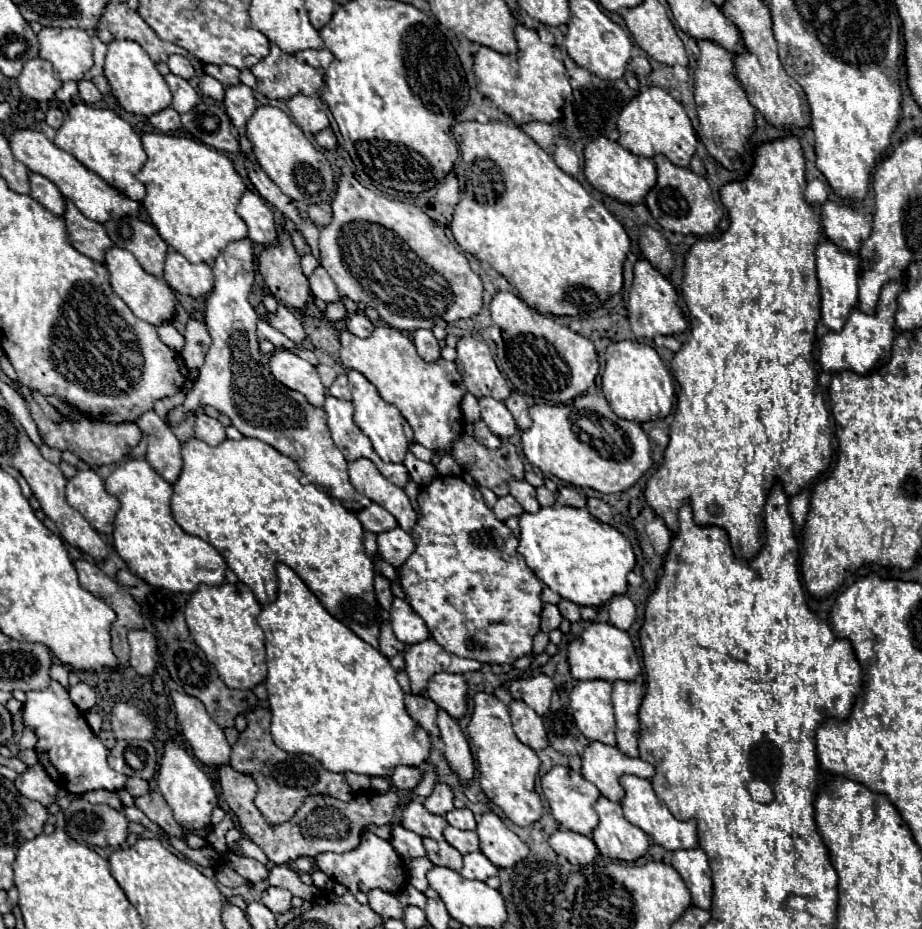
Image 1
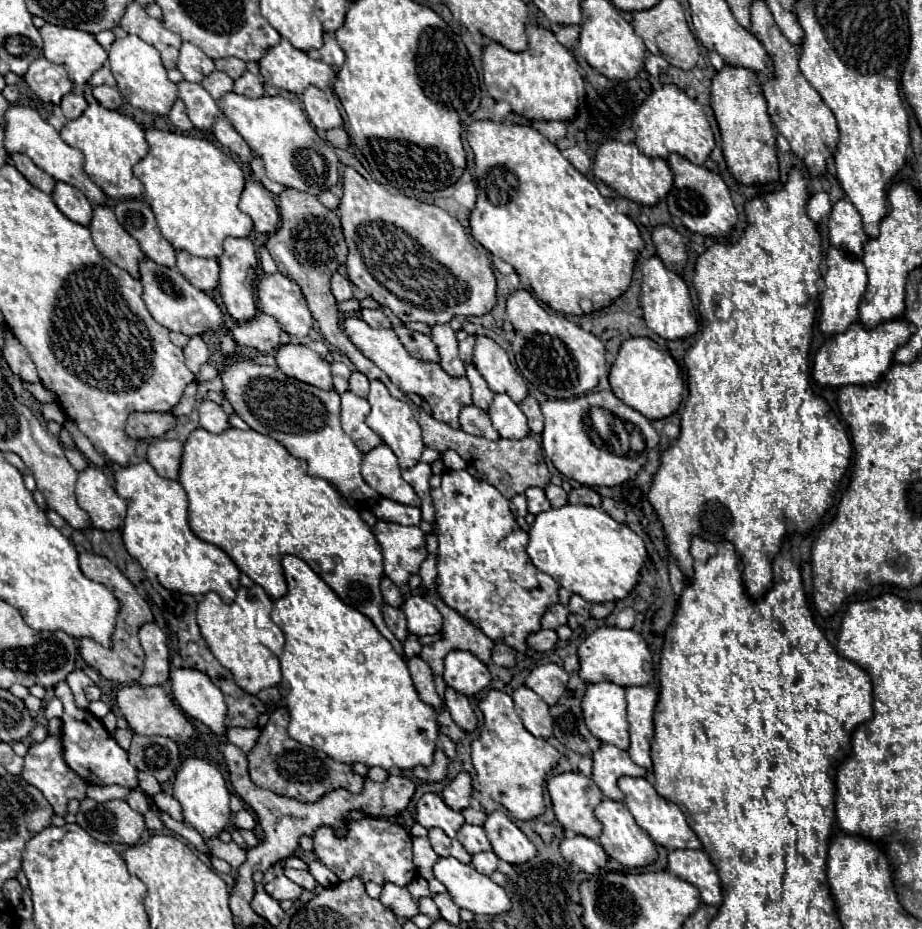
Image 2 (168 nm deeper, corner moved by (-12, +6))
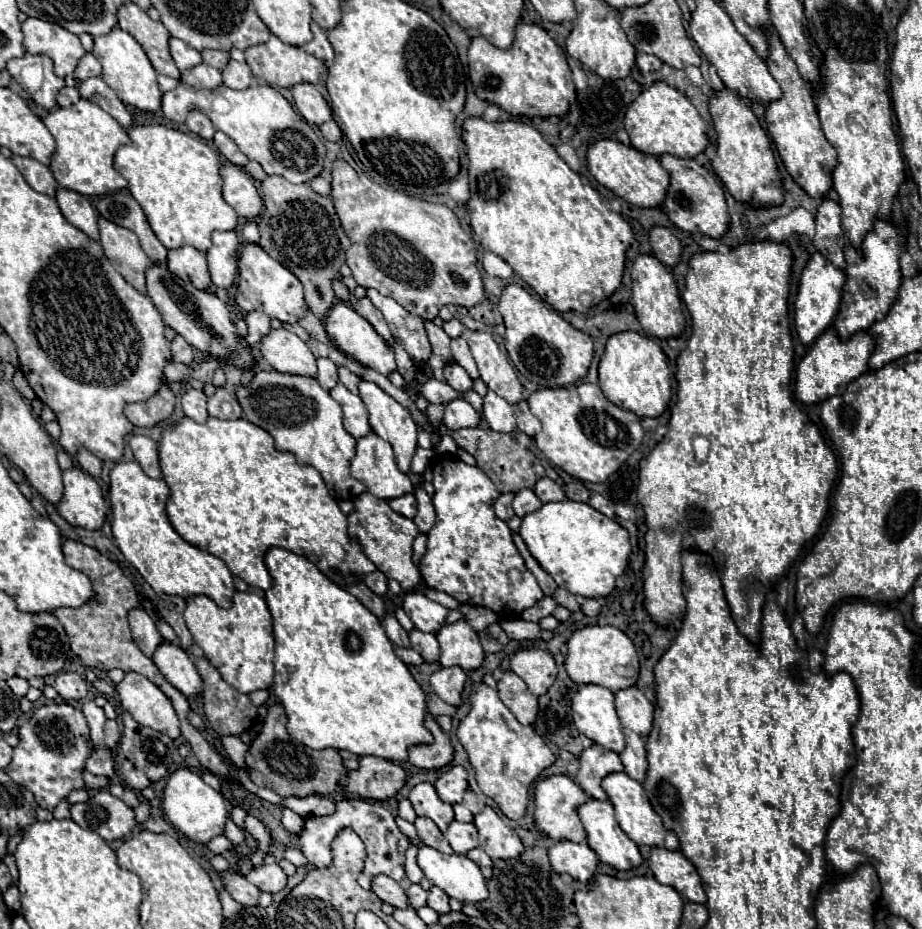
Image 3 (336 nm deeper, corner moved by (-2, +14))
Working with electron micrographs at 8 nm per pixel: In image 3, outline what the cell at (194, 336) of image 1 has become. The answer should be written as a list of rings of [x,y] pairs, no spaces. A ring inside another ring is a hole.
[[[250,312],[246,316],[246,322],[248,322],[246,340],[248,340],[250,346],[258,344],[270,332],[270,318],[266,314],[262,314],[262,312]]]

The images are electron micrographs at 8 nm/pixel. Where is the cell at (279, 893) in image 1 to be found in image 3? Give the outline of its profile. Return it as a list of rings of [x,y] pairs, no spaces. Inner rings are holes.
[[[270,864],[270,866],[256,866],[252,868],[246,878],[256,884],[260,890],[276,894],[286,886],[286,874],[282,872],[282,868],[278,864]]]

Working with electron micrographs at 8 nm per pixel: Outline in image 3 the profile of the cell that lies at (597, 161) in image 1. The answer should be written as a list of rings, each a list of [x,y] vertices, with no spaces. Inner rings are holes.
[[[598,140],[588,148],[586,160],[588,160],[590,174],[598,180],[598,184],[606,186],[622,200],[642,208],[662,206],[670,184],[670,176],[666,174],[666,170],[662,170],[658,158],[642,154],[632,146],[624,146],[622,142],[616,142],[616,140]]]

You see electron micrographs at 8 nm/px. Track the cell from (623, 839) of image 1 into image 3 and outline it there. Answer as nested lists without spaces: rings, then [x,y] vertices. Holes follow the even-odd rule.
[[[588,800],[580,806],[578,816],[588,834],[588,846],[598,854],[600,862],[614,870],[638,868],[644,862],[638,846],[618,826],[614,808],[608,800]]]

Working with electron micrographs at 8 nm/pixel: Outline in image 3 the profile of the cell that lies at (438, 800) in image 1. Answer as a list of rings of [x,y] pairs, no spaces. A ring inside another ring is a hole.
[[[454,766],[448,772],[444,772],[436,780],[436,784],[434,784],[440,800],[442,802],[448,802],[448,804],[462,802],[464,792],[468,788],[468,780],[466,778],[468,778],[468,772],[466,772],[464,766]]]

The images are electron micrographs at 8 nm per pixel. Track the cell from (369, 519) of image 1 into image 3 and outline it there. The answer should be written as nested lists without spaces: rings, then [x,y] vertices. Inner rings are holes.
[[[404,494],[400,498],[390,500],[390,508],[394,512],[406,516],[406,518],[414,518],[414,514],[416,514],[416,498],[414,498],[414,494]]]

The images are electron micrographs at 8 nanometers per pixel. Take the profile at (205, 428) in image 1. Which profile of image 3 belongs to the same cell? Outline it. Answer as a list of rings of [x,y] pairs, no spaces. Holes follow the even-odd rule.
[[[188,388],[184,394],[182,394],[182,408],[184,408],[184,414],[196,422],[206,422],[208,420],[208,412],[206,412],[206,394],[202,390],[194,390],[194,388]]]

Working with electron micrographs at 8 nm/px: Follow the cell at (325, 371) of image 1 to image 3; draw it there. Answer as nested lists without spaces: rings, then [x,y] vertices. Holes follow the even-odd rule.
[[[318,358],[318,376],[316,380],[324,390],[332,390],[338,384],[338,374],[336,374],[336,364],[330,358]]]

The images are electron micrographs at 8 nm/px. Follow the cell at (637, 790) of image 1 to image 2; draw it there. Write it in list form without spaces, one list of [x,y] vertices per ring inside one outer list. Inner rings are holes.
[[[624,776],[620,778],[618,782],[620,790],[624,792],[624,802],[628,806],[628,810],[632,812],[634,820],[638,822],[638,826],[642,830],[646,830],[646,834],[656,842],[656,844],[662,844],[664,848],[668,850],[676,850],[676,848],[692,848],[692,850],[698,850],[702,848],[702,842],[698,840],[698,836],[694,834],[694,830],[686,824],[686,818],[684,814],[680,812],[680,808],[658,796],[656,788],[652,786],[652,782],[648,778],[632,778],[632,776]]]

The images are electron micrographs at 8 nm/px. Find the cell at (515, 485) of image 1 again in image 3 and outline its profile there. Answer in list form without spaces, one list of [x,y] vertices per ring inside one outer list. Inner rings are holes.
[[[520,490],[512,502],[512,510],[518,518],[524,518],[526,514],[538,510],[540,506],[542,506],[542,502],[538,500],[538,496],[532,490]]]

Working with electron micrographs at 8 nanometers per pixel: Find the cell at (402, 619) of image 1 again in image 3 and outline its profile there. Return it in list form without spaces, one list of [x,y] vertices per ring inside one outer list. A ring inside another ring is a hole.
[[[410,592],[410,594],[406,594],[402,608],[404,608],[404,612],[410,616],[410,620],[414,622],[414,626],[420,632],[436,634],[446,624],[448,608],[432,602],[422,592]]]

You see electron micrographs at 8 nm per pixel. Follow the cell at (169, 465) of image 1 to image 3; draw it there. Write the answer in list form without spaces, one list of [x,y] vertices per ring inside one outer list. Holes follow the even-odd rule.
[[[132,436],[128,442],[134,460],[142,466],[142,470],[150,478],[160,478],[160,462],[158,462],[158,444],[148,436]]]

